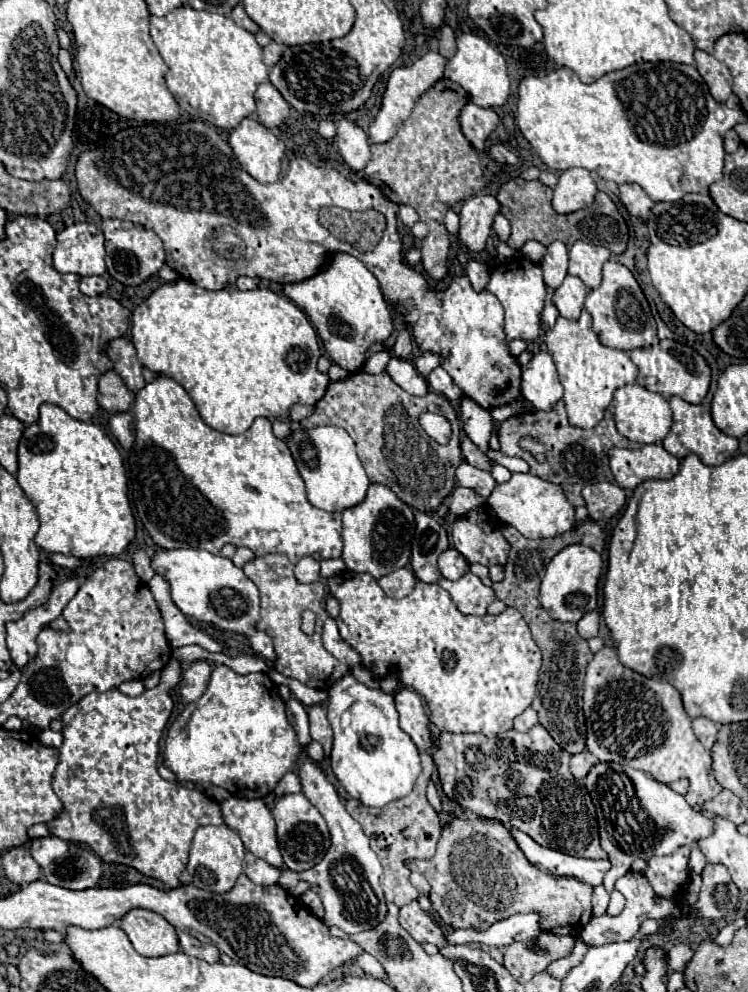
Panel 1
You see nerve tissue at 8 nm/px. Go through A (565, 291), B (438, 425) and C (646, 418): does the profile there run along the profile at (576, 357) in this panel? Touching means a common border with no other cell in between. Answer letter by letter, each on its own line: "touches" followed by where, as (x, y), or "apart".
A: touches (571, 320)
B: apart
C: touches (619, 388)

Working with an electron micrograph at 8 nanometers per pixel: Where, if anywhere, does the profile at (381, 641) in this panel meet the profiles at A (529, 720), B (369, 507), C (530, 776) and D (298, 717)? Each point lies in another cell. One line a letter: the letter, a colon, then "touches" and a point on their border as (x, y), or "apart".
A: touches (519, 714)
B: touches (363, 572)
C: touches (475, 732)
D: apart

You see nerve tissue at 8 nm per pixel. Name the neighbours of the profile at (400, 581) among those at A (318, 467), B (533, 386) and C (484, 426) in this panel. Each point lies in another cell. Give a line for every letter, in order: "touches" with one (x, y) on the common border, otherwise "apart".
A: apart
B: apart
C: apart

